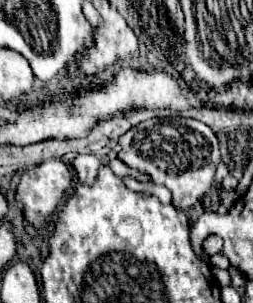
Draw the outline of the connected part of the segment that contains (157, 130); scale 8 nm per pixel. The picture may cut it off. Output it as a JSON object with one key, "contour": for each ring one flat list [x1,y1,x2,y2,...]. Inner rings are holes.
{"contour":[[162,117,138,123,118,139,118,159,140,173,146,173,156,185,164,185,172,193,176,209,192,207,214,185,214,173,220,163,220,149,214,131,196,119]]}

